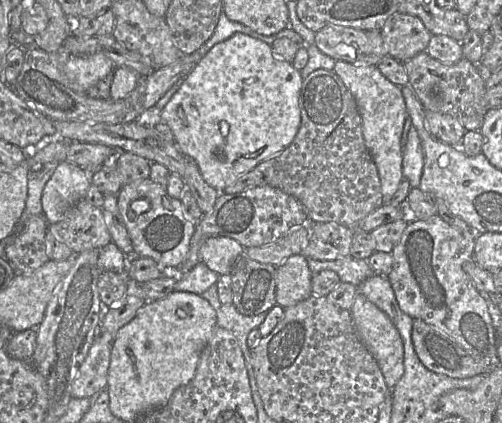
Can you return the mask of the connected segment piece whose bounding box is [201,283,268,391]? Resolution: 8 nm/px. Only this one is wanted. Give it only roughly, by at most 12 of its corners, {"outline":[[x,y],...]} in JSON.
{"outline":[[216,283],[201,296],[217,314],[217,327],[239,341],[251,391],[258,389],[247,337],[259,328],[268,312],[241,314],[218,298]]}

